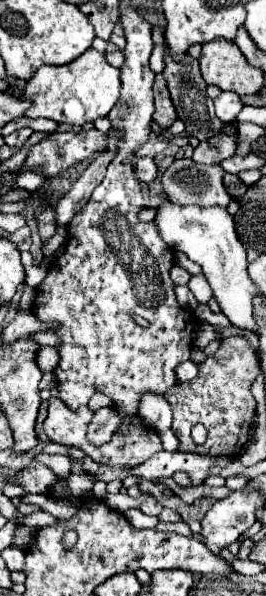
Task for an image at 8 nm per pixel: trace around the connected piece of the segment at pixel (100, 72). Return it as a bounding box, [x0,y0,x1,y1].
[22,48,120,126]

